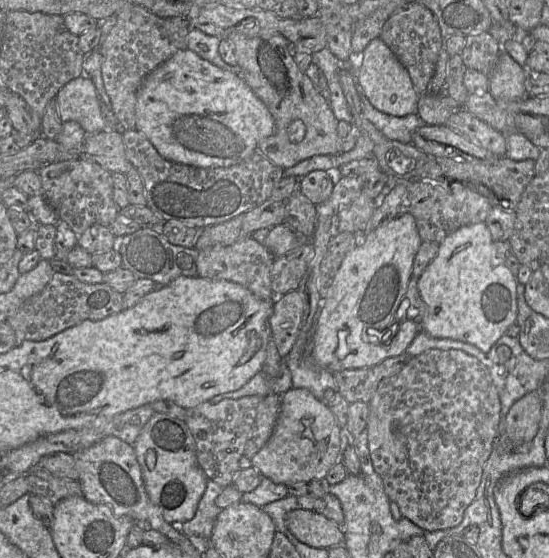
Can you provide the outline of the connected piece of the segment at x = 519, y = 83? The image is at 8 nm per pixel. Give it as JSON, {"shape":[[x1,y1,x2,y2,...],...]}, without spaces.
{"shape":[[501,51,489,75,489,92,497,101,518,101,526,98,527,68,519,65,507,52]]}

